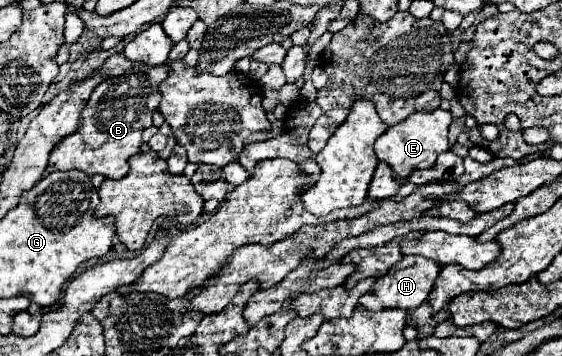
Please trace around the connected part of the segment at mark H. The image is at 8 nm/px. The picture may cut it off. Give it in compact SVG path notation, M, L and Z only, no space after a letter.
M405 255L399 263L395 263L389 269L387 275L383 275L375 281L373 289L359 299L359 305L363 305L369 311L379 311L379 309L385 309L385 307L399 307L399 309L413 311L427 299L439 271L441 271L439 263L435 263L431 259L425 259L425 257L419 257L419 255Z

